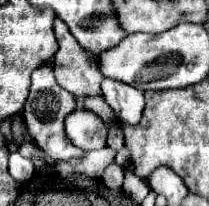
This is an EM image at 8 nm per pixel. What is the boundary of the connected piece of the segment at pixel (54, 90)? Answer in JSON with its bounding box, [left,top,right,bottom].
[24,64,82,160]

